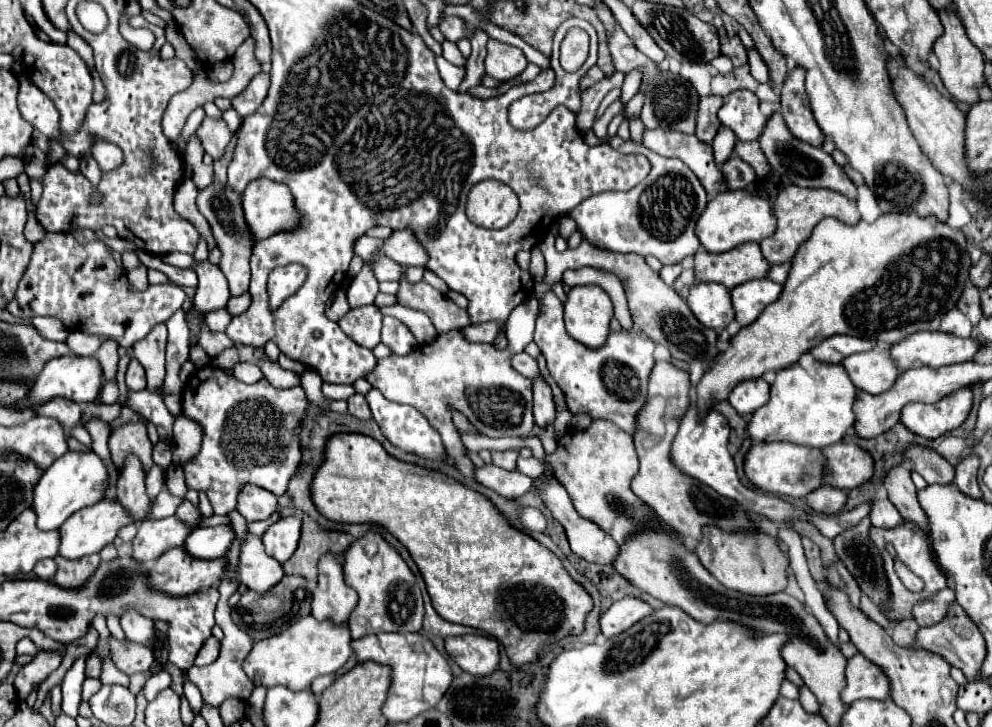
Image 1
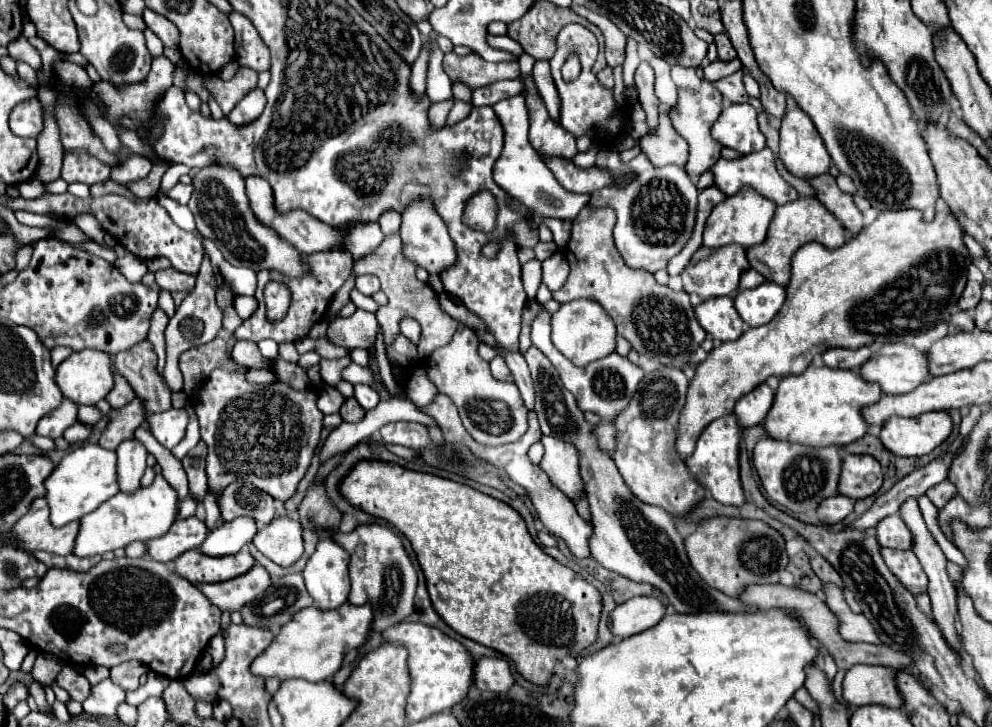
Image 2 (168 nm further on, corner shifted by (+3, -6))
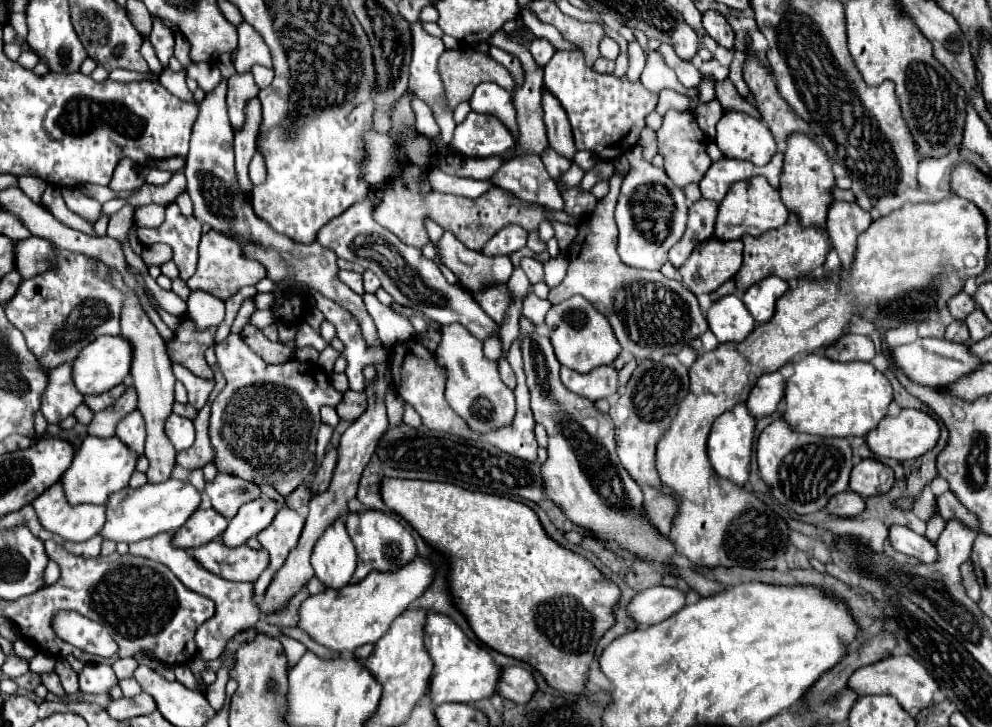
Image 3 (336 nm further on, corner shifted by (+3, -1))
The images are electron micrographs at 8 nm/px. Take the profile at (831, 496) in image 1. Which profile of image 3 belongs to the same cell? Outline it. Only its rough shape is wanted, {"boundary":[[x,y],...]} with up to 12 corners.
{"boundary":[[852,490],[834,494],[826,510],[834,516],[862,514],[864,500]]}

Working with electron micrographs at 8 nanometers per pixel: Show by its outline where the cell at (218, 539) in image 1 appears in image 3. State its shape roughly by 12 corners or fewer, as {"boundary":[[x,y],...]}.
{"boundary":[[268,498],[248,502],[220,540],[230,548],[262,532],[278,512]]}

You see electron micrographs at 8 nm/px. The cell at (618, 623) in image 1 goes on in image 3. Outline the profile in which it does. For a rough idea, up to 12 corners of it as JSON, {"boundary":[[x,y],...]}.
{"boundary":[[668,586],[638,592],[628,616],[650,626],[684,606],[684,592]]}

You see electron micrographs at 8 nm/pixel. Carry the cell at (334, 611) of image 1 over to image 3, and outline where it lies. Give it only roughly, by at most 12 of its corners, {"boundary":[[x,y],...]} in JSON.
{"boundary":[[336,520],[312,550],[316,578],[344,588],[356,550]]}

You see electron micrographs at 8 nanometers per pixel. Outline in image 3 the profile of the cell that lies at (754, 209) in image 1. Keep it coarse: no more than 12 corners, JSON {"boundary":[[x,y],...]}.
{"boundary":[[766,178],[732,184],[718,206],[722,240],[760,236],[788,220]]}

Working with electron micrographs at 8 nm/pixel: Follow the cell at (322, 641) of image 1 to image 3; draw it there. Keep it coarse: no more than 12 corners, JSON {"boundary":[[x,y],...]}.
{"boundary":[[430,560],[310,596],[298,628],[342,656],[430,586]]}

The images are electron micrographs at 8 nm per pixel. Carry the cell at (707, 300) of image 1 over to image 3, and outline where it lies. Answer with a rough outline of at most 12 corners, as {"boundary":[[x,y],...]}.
{"boundary":[[734,294],[706,320],[718,342],[742,342],[754,318]]}

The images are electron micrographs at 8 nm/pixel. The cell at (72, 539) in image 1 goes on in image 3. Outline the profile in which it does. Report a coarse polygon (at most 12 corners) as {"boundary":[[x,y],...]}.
{"boundary":[[190,482],[124,488],[98,532],[138,542],[176,532],[198,508]]}

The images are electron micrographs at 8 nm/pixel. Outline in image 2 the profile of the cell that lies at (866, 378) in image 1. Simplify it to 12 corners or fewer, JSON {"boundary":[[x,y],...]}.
{"boundary":[[886,343],[860,367],[884,395],[930,379],[926,353]]}

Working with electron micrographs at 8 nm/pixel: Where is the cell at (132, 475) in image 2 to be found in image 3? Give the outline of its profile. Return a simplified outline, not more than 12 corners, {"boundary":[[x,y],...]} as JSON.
{"boundary":[[138,410],[116,428],[116,436],[138,456],[144,454],[144,420]]}

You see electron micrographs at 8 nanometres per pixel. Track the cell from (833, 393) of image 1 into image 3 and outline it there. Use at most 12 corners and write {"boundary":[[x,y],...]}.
{"boundary":[[794,362],[782,418],[814,436],[866,436],[892,386],[870,362]]}

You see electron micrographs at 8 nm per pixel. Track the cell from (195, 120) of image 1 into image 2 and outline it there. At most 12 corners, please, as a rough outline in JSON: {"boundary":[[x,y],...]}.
{"boundary":[[154,165],[146,179],[126,183],[136,197],[152,197],[168,165]]}

